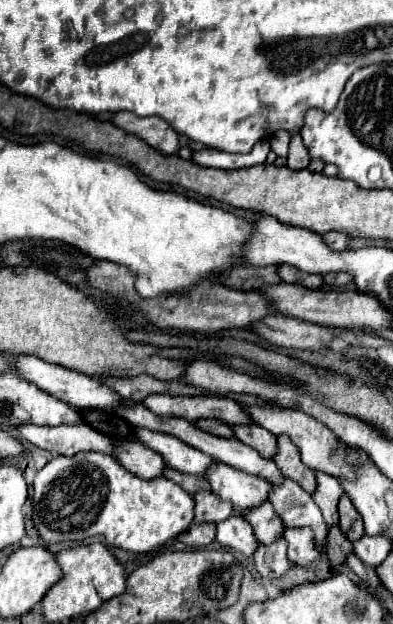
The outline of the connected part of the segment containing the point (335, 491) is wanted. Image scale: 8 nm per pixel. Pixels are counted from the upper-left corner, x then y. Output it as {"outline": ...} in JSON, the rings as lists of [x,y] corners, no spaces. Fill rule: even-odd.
{"outline":[[[318,472],[316,478],[318,478],[318,488],[314,492],[314,502],[318,502],[326,524],[336,526],[340,522],[340,518],[338,518],[338,500],[344,496],[344,488],[342,488],[340,480],[332,474]]]}

